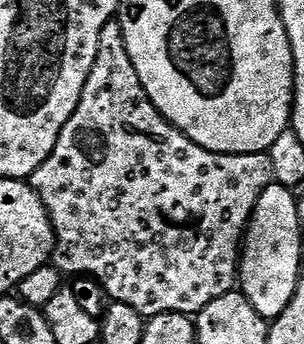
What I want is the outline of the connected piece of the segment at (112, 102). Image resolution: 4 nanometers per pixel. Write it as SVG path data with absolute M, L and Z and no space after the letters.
M113 18L109 24L102 26L102 34L98 38L98 54L94 58L94 66L90 70L90 76L86 78L86 86L82 90L82 98L74 114L70 114L66 126L62 126L62 134L50 158L46 158L46 162L42 162L38 170L34 170L30 183L48 211L48 220L52 223L53 234L56 235L56 249L52 252L51 263L59 268L61 273L93 276L94 279L100 280L109 301L134 306L134 310L138 310L141 316L147 318L163 312L201 312L207 304L214 302L214 298L222 298L222 294L237 287L244 230L248 227L248 219L252 217L252 211L262 190L266 190L266 186L273 183L273 178L267 152L218 154L198 146L189 136L176 129L150 102L134 70L134 62L130 62L119 19Z

